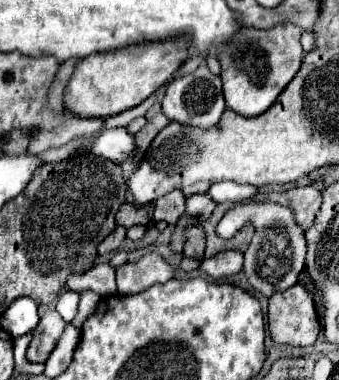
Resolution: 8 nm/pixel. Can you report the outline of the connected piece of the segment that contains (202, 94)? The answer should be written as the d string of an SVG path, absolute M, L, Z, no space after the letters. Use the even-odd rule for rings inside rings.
M201 64L195 72L179 76L167 84L167 94L163 98L163 114L169 120L197 126L197 128L209 128L219 122L223 110L225 110L225 100L221 90L221 78L211 74L205 64Z

